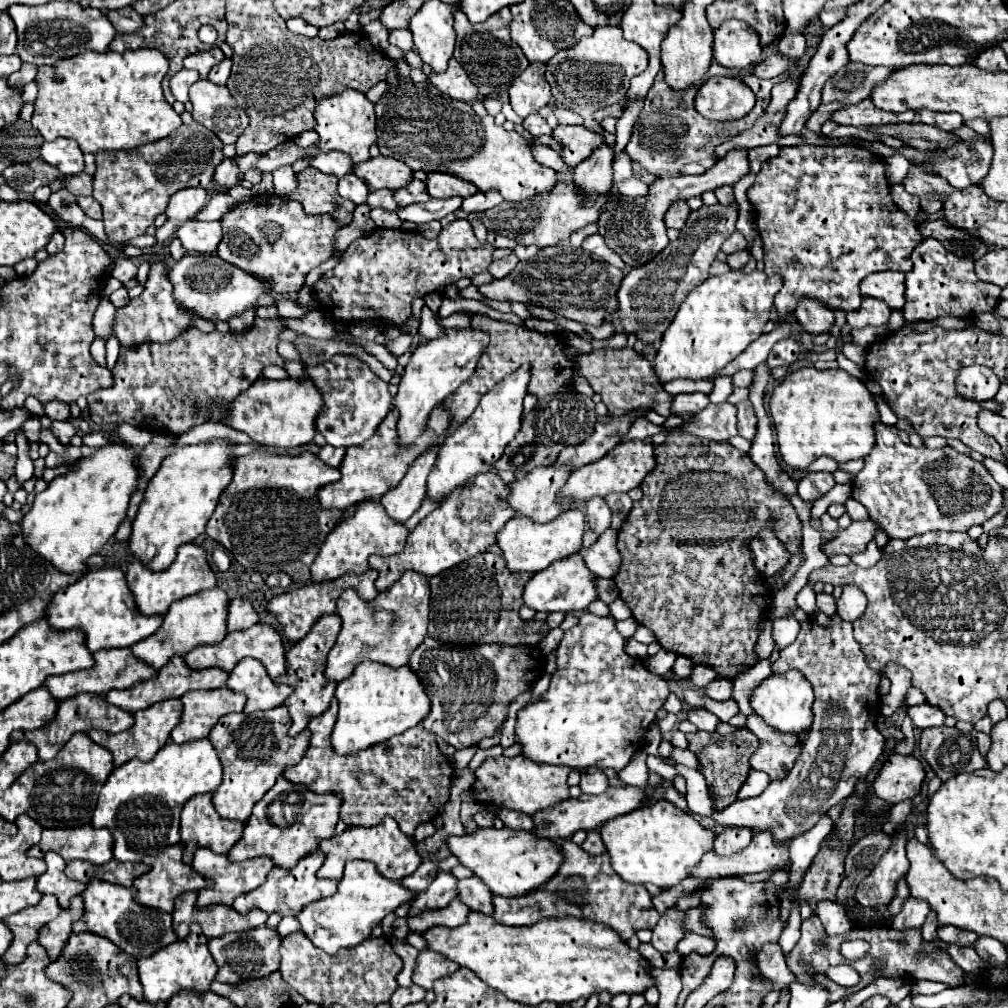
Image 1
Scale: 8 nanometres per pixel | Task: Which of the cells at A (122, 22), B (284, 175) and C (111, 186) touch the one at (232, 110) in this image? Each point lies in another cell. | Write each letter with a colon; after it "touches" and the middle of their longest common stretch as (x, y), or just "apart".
A: apart
B: apart
C: touches (211, 131)

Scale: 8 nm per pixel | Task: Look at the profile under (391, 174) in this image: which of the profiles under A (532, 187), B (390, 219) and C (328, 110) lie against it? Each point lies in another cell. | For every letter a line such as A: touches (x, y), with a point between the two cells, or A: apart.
A: touches (398, 159)
B: apart
C: touches (362, 161)

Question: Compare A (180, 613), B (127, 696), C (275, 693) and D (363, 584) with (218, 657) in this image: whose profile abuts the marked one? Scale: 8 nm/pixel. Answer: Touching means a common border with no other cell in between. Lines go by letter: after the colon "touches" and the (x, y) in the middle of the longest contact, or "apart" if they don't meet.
A: touches (206, 645)
B: touches (203, 668)
C: touches (255, 659)
D: touches (280, 633)

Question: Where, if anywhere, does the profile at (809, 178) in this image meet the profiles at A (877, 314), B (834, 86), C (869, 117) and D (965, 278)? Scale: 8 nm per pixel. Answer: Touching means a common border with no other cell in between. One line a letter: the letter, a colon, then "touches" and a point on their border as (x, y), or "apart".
A: touches (858, 307)
B: apart
C: apart
D: touches (912, 253)

